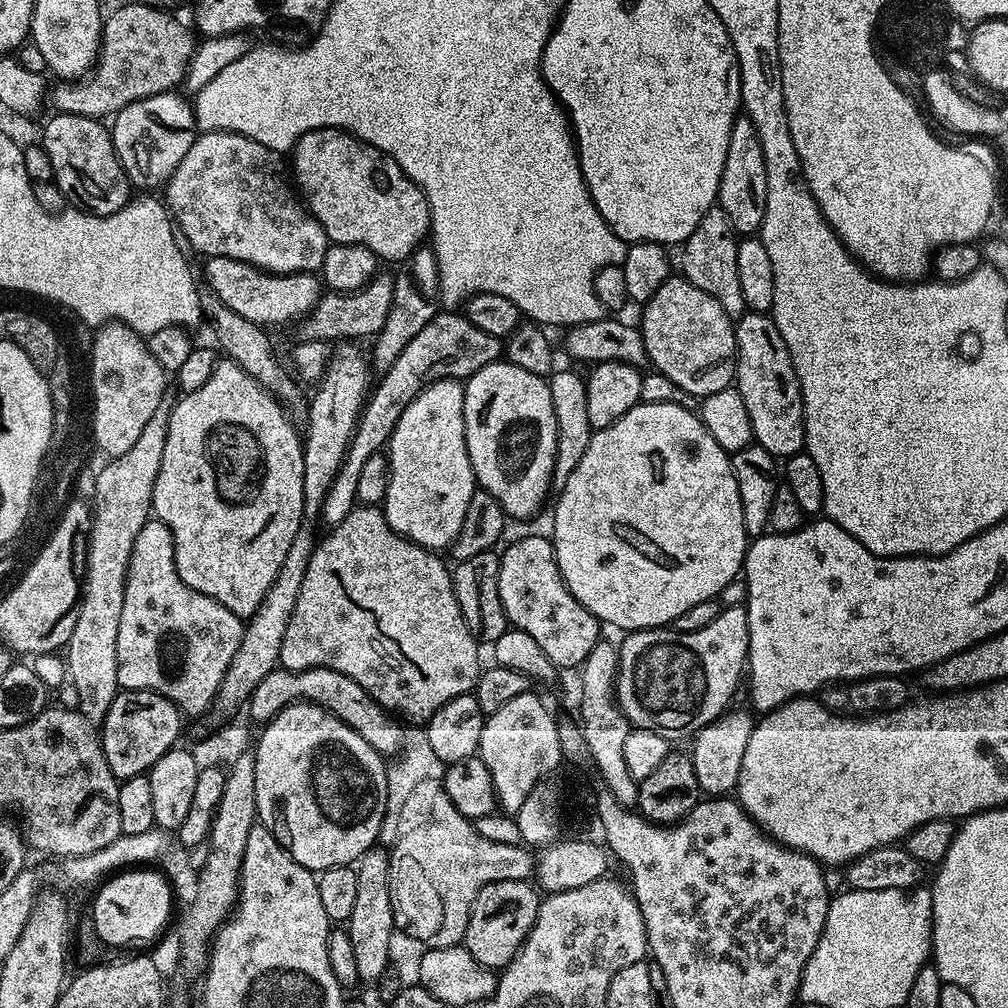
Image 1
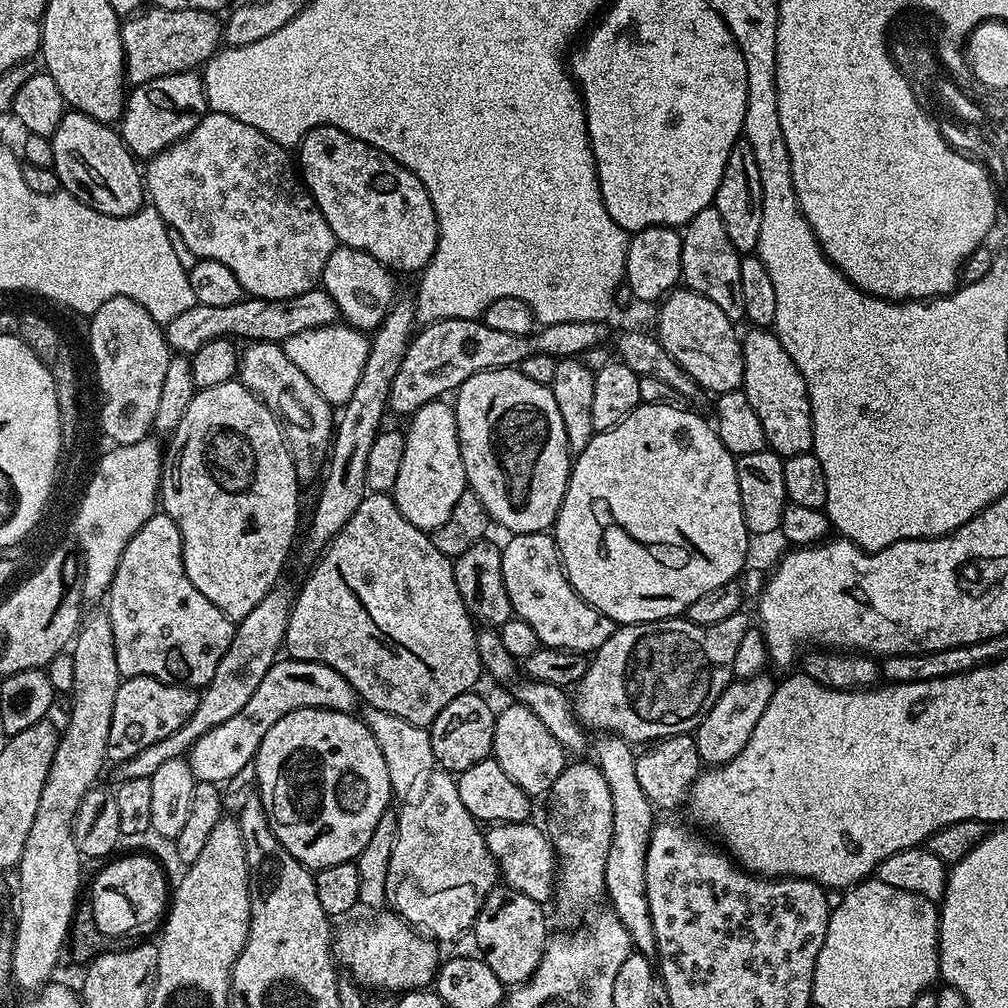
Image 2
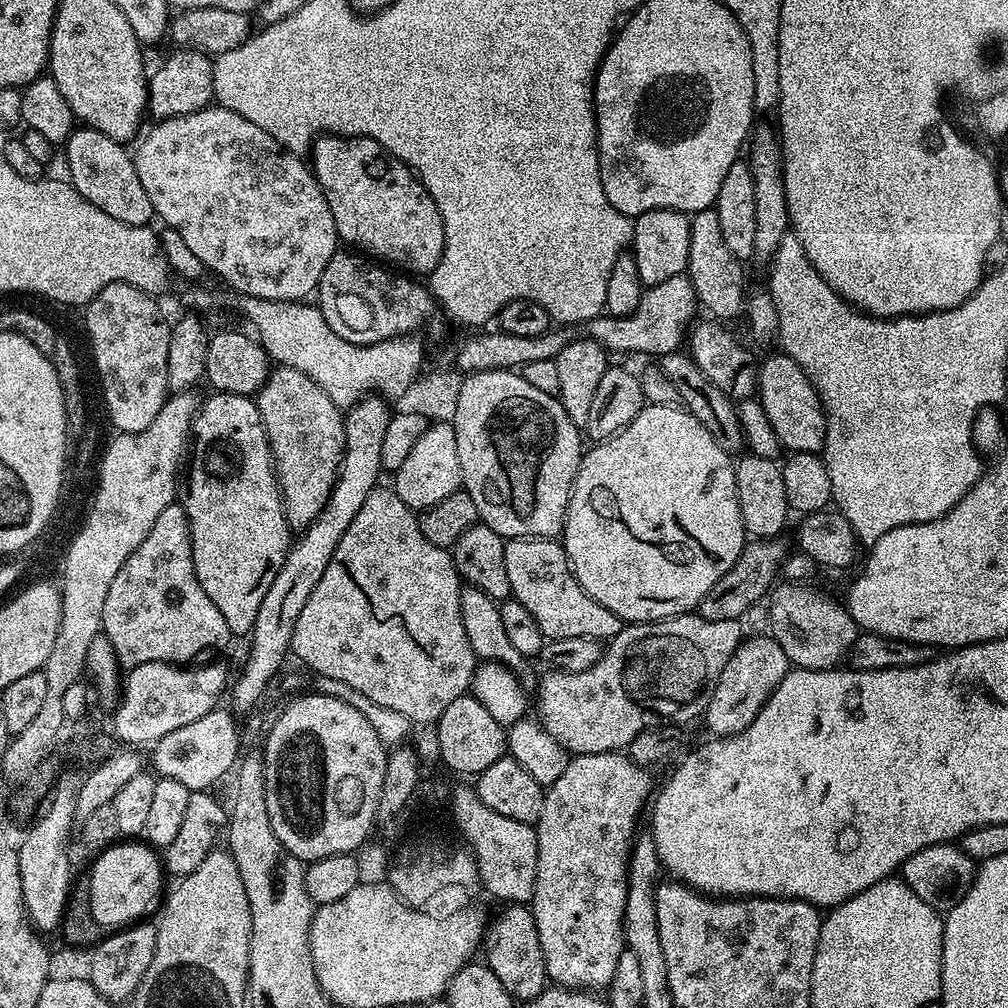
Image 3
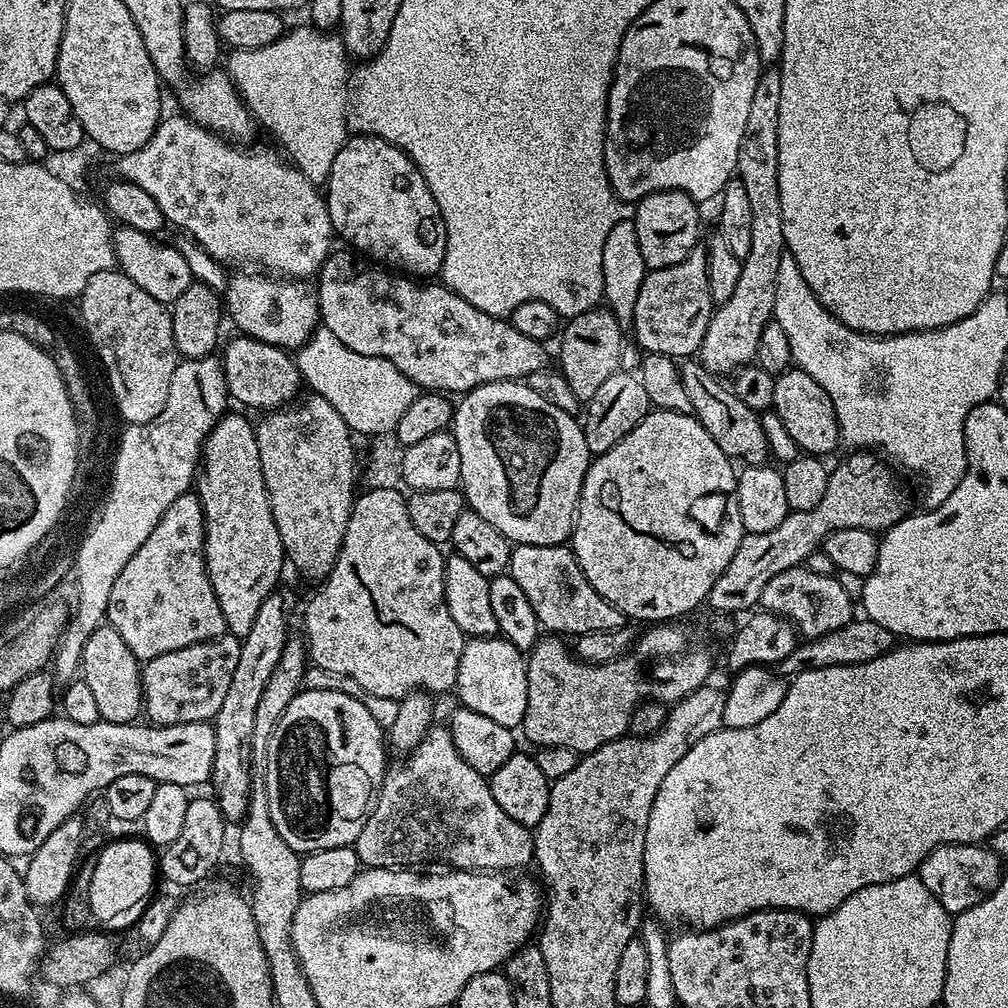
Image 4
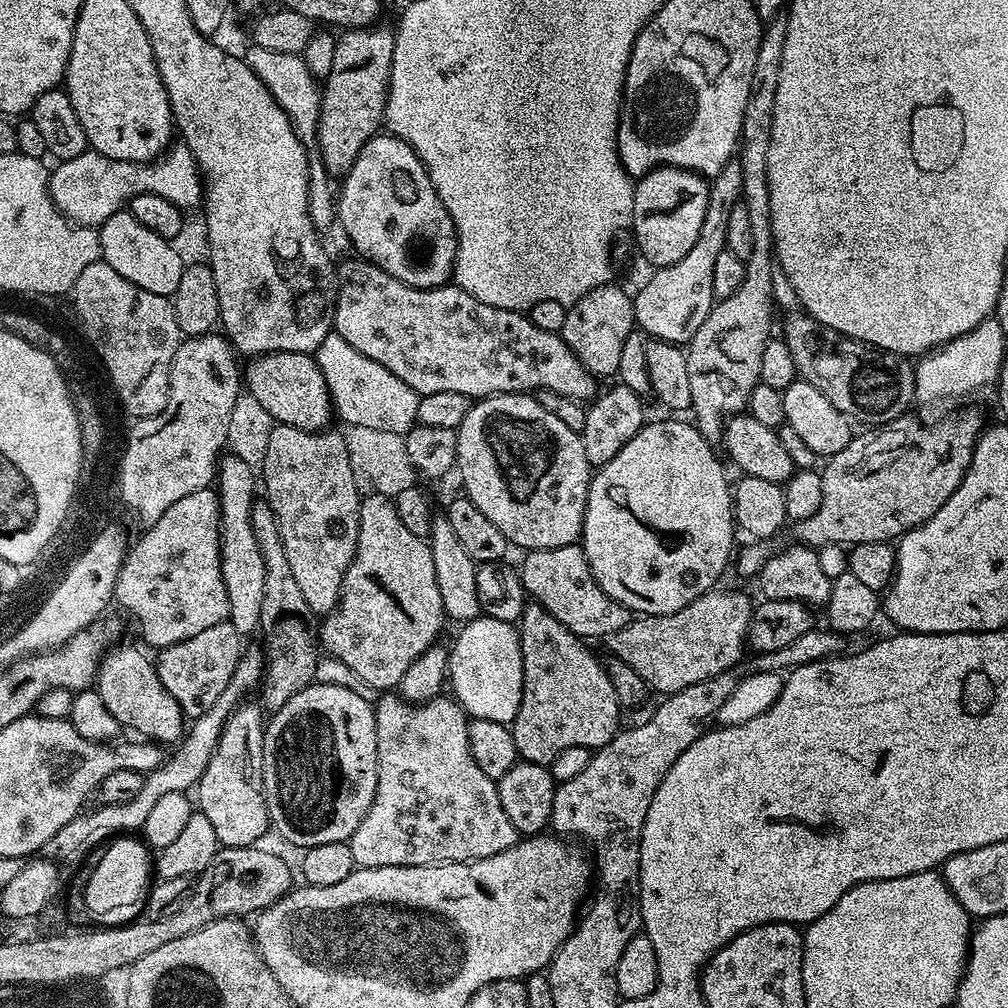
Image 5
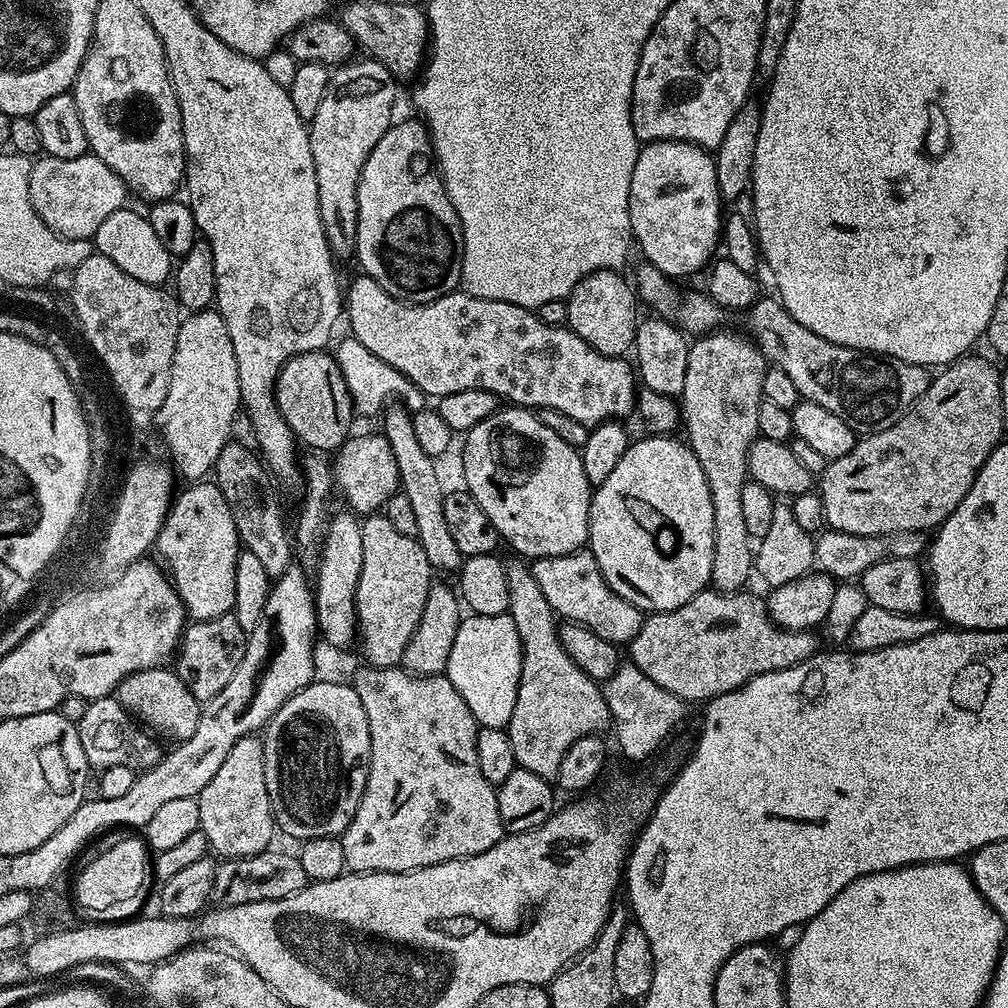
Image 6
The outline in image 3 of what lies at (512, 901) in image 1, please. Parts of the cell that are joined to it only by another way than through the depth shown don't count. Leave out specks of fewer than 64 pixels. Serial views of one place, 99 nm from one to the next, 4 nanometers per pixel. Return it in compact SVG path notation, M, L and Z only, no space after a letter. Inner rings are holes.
M509 903L496 916L496 921L492 925L487 925L486 931L482 936L482 952L486 957L486 963L490 970L494 970L494 975L501 980L502 986L506 986L506 990L511 994L513 1001L527 1002L538 998L538 994L542 994L544 989L549 987L550 981L548 971L546 970L546 962L542 954L542 942L538 942L538 926L536 920L532 916L531 907L522 904Z

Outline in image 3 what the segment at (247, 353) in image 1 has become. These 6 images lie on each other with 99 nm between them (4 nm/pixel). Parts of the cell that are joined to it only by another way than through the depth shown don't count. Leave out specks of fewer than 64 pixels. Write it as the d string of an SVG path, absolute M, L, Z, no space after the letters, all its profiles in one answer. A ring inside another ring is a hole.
M273 367L254 399L272 451L288 527L303 530L318 518L330 498L330 490L334 490L346 442L344 412L330 402L330 394L322 386L293 368Z

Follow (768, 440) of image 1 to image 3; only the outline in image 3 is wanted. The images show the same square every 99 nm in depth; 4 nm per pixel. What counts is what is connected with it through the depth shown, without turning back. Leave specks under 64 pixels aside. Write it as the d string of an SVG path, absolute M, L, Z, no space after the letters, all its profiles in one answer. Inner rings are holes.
M787 354L768 356L761 359L756 374L756 392L774 434L778 434L781 449L793 452L823 453L826 438L826 418L820 395L810 382L810 378Z

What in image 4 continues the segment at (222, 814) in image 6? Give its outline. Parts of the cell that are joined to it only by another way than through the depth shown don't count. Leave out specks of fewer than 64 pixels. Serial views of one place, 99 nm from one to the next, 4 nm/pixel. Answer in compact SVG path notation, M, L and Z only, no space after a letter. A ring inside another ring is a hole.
M283 590L271 592L266 602L262 602L258 618L254 618L254 626L250 626L250 634L246 634L240 641L238 666L234 670L234 678L230 678L230 690L226 690L222 710L218 710L214 717L216 746L210 788L216 791L214 799L222 810L225 821L228 822L243 821L244 815L248 812L252 785L250 740L254 738L254 714L258 714L262 690L266 690L266 682L270 682L270 674L274 674L278 658L282 658L284 643L290 635L288 619L291 618L295 608L295 598Z

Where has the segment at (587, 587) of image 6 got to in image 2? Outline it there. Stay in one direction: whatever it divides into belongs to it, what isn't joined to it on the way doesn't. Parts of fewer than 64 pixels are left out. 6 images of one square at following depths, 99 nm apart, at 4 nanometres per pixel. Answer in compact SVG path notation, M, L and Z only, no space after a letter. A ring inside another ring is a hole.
M518 532L507 538L508 545L505 543L500 549L502 582L506 582L506 594L510 594L515 619L526 622L526 626L534 629L543 647L596 653L602 642L615 634L618 625L602 614L602 610L590 606L590 602L574 590L564 572L555 535L548 532Z

